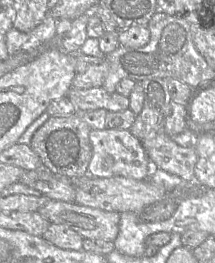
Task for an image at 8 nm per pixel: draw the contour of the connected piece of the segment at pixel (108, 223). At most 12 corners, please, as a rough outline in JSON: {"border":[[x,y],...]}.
{"border":[[50,199],[38,213],[83,239],[114,242],[118,212]]}

